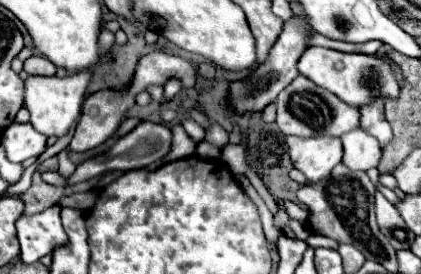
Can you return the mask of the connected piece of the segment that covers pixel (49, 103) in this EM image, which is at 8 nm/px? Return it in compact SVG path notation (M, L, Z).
M72 74L72 76L64 76L64 78L56 78L56 76L28 76L28 80L24 82L26 86L26 94L24 94L24 106L30 110L30 122L34 124L34 128L44 134L44 136L56 136L62 138L70 132L70 128L76 124L80 110L82 110L82 102L86 98L86 88L88 88L88 80L92 74Z

